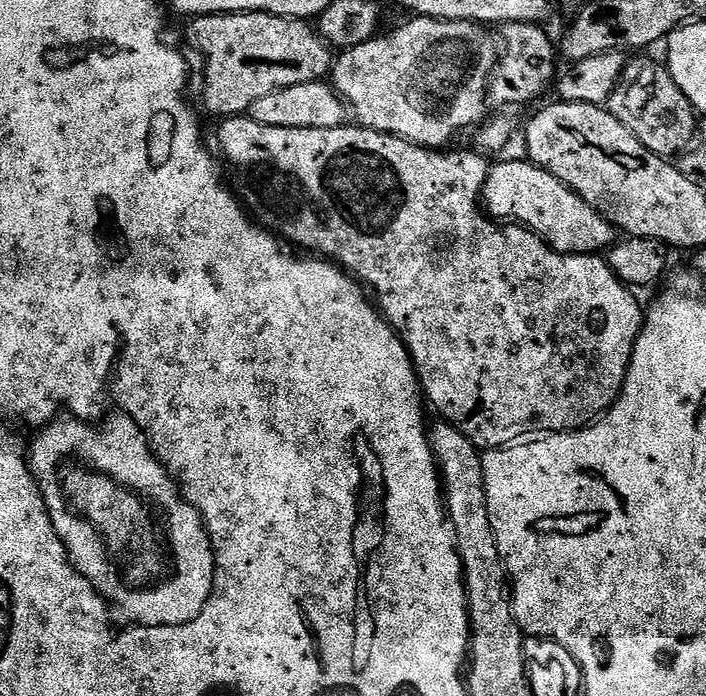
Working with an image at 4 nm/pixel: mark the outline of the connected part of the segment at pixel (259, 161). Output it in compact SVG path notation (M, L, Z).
M248 114L221 119L219 124L220 129L216 132L216 144L221 152L219 155L222 160L224 155L223 163L232 167L231 183L243 207L281 241L289 240L290 243L305 248L308 251L305 253L339 266L371 293L380 315L407 346L408 355L412 357L412 365L416 368L420 391L431 411L433 408L440 415L437 417L441 421L453 424L477 450L506 448L537 434L576 432L603 416L620 397L628 373L628 364L632 361L632 351L640 336L640 329L644 327L646 315L645 309L640 309L640 304L636 301L637 293L622 283L610 270L607 259L596 254L565 256L562 252L555 252L541 236L535 236L529 228L522 228L519 224L511 222L503 224L482 214L482 193L490 164L489 161L484 161L487 159L481 153L475 150L448 152L452 150L422 148L419 144L403 140L400 136L391 136L359 126L262 126L262 122L252 119Z

